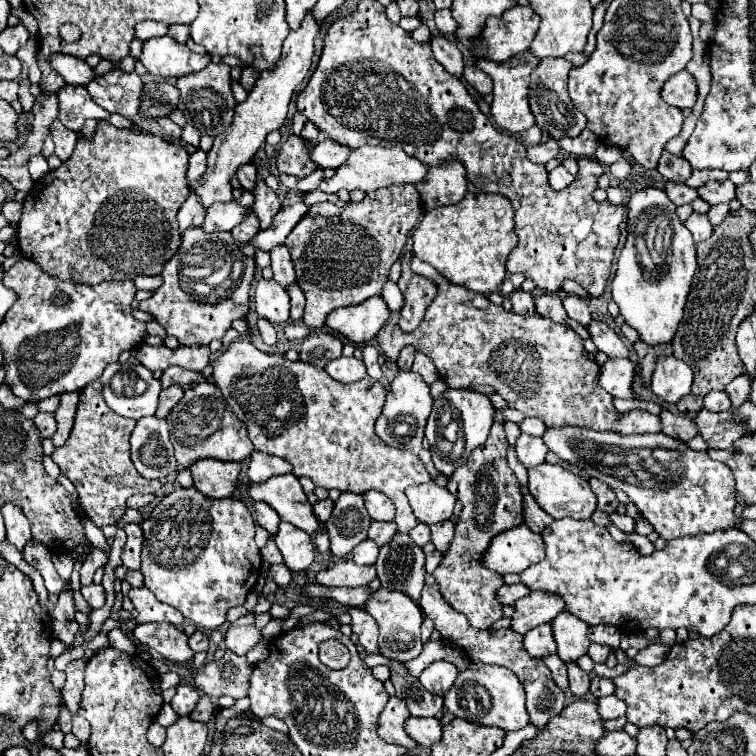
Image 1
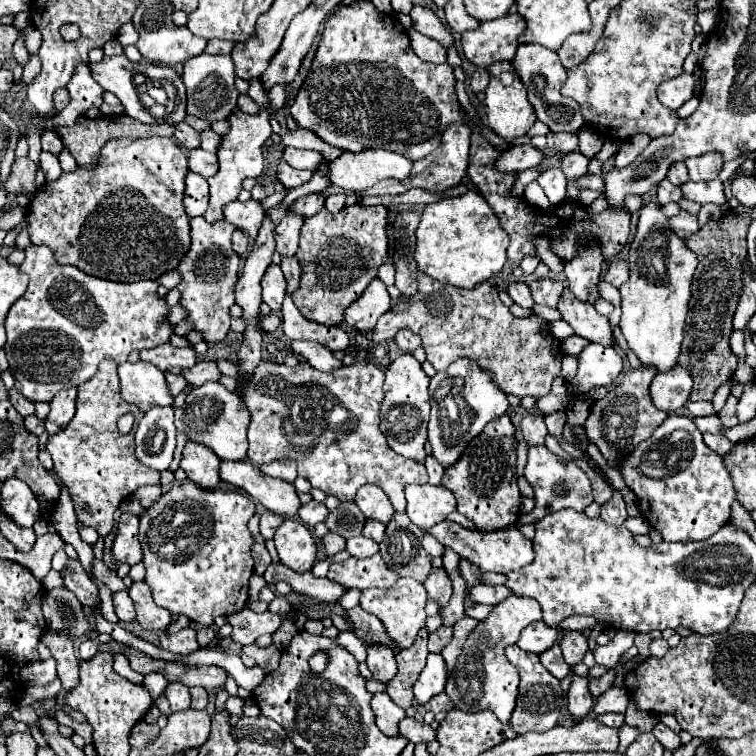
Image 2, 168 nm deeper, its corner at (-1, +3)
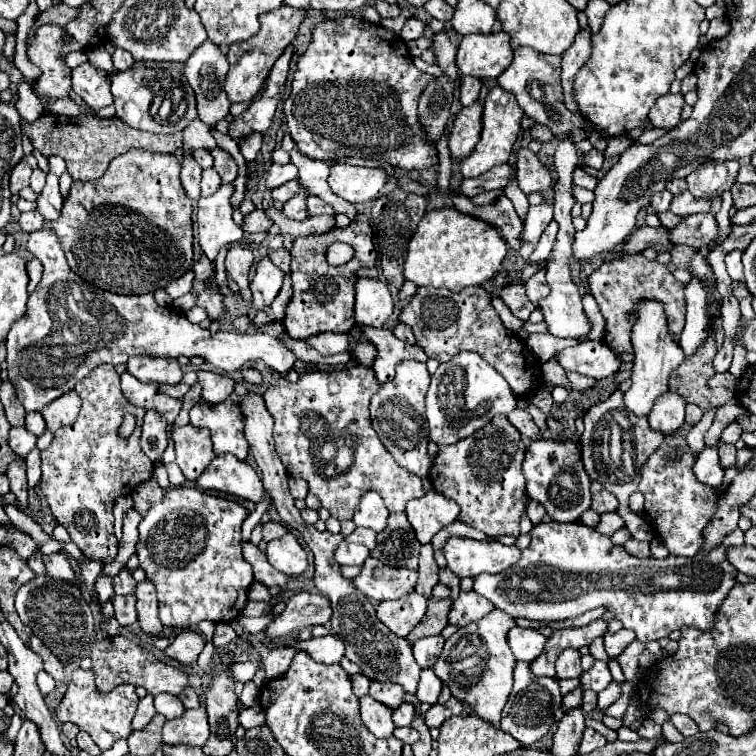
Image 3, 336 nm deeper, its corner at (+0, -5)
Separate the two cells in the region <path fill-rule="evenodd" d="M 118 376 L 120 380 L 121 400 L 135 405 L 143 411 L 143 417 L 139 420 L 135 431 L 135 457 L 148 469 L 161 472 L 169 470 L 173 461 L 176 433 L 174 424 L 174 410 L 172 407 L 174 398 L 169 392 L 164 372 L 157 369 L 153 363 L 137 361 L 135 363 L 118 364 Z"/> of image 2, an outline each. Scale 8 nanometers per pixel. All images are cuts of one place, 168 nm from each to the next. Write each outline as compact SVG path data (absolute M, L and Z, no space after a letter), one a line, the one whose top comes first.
M146 361L120 363L118 364L118 376L121 400L129 402L130 405L135 405L143 413L154 408L154 406L163 407L173 404L174 398L169 392L164 372L157 369L153 363Z
M172 405L146 410L135 431L135 457L148 469L169 470L173 461L176 433Z

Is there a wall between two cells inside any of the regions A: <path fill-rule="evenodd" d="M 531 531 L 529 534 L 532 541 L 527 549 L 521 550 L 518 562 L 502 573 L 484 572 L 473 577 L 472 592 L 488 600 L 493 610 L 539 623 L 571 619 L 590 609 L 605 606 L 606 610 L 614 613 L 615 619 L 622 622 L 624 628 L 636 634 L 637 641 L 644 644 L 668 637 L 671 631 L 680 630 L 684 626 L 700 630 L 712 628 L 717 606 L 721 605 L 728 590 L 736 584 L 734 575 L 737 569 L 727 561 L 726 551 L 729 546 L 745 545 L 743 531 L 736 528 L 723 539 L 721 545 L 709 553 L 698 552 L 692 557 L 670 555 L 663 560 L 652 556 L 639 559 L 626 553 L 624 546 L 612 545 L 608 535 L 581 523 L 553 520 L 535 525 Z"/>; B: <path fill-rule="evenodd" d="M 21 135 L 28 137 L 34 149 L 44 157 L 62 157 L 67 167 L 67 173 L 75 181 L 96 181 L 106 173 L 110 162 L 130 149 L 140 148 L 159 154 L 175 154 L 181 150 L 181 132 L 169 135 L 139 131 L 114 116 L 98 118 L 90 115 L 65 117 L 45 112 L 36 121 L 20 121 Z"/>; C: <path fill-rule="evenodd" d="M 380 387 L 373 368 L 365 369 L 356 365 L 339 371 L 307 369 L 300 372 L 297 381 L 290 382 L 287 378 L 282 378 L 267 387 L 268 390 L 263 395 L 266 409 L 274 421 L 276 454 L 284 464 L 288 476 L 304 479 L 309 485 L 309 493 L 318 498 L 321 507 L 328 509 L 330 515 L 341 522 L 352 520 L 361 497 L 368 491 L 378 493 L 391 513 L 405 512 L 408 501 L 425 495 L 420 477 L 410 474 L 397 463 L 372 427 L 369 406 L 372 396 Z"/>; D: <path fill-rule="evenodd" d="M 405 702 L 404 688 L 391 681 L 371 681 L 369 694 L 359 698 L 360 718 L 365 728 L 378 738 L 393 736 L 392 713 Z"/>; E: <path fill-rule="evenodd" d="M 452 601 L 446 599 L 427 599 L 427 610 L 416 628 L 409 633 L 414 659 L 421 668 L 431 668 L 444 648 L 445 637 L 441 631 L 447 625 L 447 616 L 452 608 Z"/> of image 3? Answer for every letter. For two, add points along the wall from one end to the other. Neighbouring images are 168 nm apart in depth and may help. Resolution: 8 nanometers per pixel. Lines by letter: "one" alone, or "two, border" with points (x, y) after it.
A: one
B: one
C: one
D: two, border (368, 694), (381, 702), (393, 709)
E: two, border (440, 635), (424, 636), (410, 643)

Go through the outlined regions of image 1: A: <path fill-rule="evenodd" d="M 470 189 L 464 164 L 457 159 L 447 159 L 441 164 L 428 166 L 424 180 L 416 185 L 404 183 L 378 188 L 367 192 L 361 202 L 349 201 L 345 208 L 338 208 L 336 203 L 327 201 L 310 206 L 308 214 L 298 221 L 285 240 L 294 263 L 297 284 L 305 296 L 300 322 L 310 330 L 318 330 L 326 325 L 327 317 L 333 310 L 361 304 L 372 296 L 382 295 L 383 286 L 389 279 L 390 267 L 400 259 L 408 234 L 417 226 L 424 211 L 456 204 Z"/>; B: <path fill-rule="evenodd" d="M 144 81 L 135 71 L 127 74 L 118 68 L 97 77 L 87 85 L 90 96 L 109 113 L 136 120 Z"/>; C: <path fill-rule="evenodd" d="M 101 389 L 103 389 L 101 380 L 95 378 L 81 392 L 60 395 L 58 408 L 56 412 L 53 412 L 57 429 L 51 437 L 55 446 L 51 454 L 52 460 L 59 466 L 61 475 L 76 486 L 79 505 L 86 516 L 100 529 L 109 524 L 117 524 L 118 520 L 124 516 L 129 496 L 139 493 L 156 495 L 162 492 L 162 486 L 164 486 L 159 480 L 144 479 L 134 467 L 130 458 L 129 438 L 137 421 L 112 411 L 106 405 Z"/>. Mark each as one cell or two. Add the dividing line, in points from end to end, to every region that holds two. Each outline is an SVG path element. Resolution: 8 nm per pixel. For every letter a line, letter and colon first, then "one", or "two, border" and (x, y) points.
A: two, border (415, 185), (421, 207), (424, 210)
B: one
C: two, border (79, 392), (71, 430), (63, 444), (55, 448)

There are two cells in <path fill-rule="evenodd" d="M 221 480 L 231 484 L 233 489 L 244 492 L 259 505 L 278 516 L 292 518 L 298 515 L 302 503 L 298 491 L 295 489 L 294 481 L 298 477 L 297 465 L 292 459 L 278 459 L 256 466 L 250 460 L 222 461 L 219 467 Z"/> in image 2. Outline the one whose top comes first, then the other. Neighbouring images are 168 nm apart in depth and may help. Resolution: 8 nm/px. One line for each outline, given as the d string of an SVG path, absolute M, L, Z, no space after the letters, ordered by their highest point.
M292 459L270 461L260 465L260 468L264 475L289 481L290 484L294 484L295 478L298 477L297 465Z
M250 460L222 461L219 474L222 481L248 494L259 507L285 518L298 515L302 503L295 485L264 475Z

